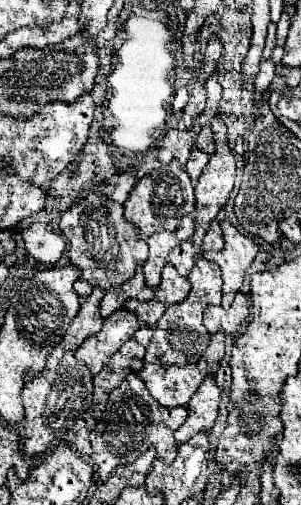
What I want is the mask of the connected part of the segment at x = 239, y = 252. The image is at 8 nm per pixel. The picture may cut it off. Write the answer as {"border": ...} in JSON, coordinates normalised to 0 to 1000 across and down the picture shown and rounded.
{"border":[[[738,434],[731,450],[744,457],[744,493],[718,497],[718,501],[678,497],[671,505],[691,517],[711,517],[738,533],[738,556],[744,556],[738,608],[757,612],[764,600],[777,596],[777,584],[797,576],[817,533],[857,505],[864,485],[837,469],[804,465],[757,434]]]}

